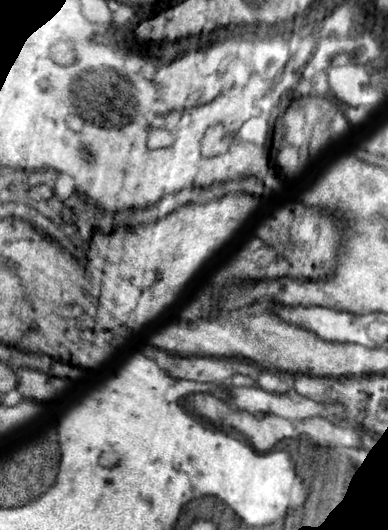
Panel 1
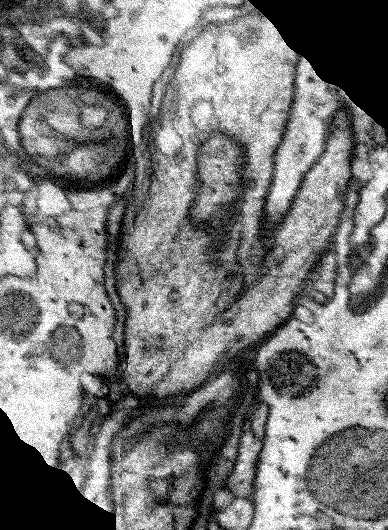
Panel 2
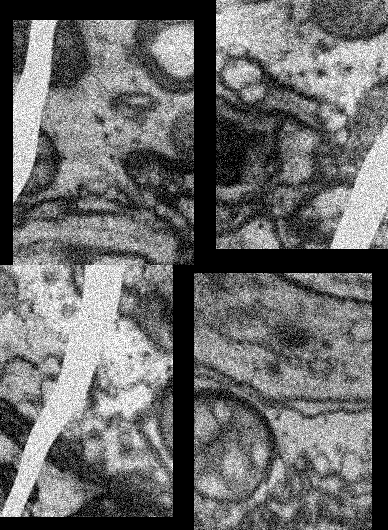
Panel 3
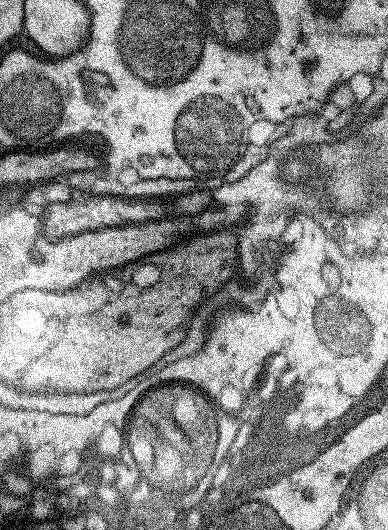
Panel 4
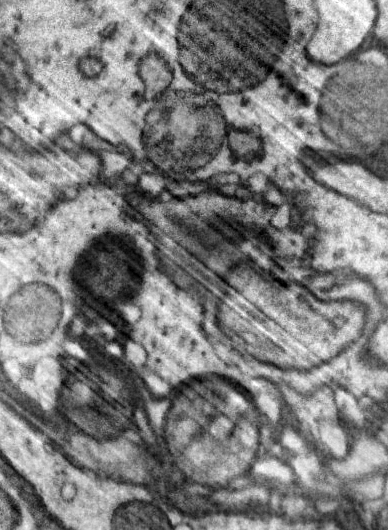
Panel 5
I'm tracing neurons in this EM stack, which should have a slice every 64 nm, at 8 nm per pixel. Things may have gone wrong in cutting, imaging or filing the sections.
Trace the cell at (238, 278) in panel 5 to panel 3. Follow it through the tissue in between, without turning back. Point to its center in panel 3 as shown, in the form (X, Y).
(295, 343)

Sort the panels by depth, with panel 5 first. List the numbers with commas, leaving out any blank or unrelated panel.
5, 4, 3, 2, 1

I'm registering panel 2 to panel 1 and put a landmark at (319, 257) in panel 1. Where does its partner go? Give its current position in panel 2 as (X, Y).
(237, 141)

